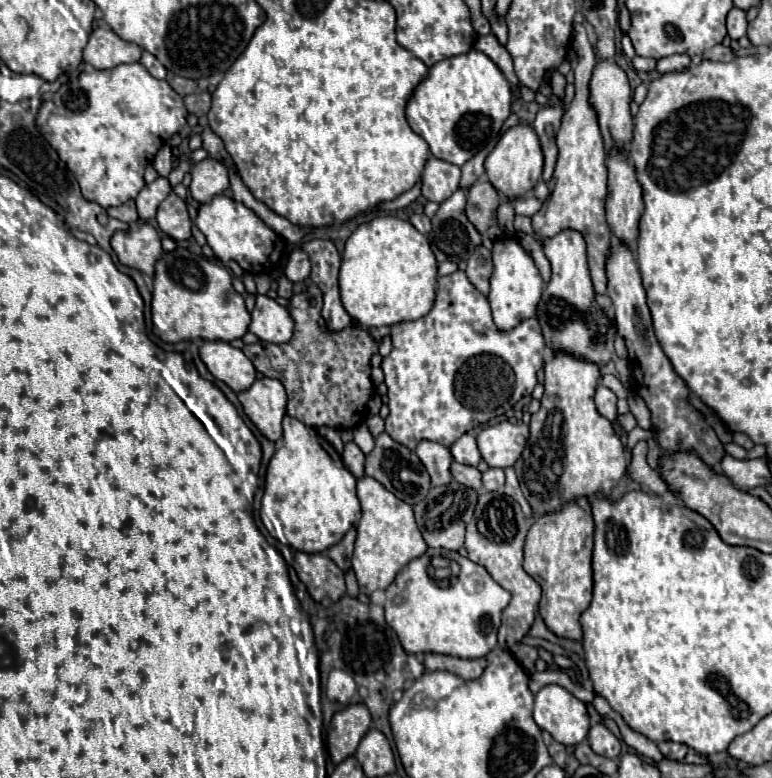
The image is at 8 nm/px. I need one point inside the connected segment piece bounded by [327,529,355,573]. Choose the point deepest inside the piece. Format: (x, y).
(341, 553)

